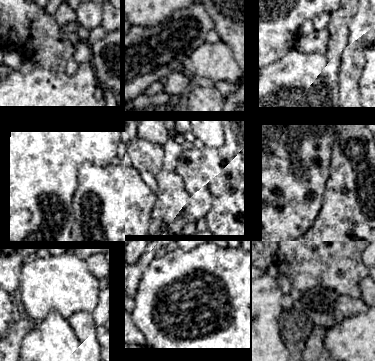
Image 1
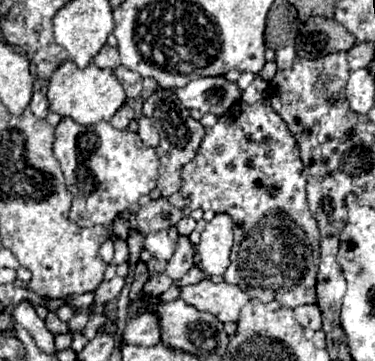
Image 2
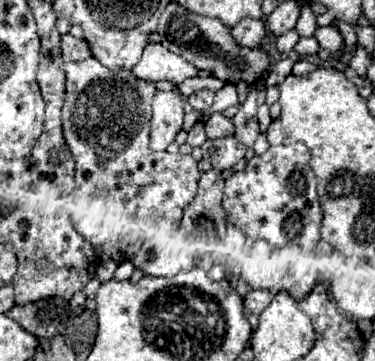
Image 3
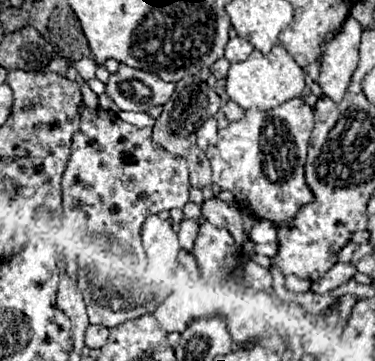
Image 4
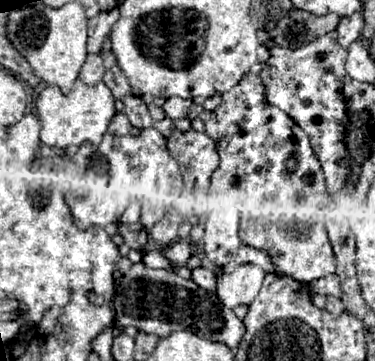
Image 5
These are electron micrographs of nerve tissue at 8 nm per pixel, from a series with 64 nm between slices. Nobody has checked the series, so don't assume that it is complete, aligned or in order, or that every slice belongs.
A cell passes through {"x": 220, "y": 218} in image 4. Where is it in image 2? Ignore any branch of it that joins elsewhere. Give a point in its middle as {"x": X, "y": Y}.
{"x": 158, "y": 213}

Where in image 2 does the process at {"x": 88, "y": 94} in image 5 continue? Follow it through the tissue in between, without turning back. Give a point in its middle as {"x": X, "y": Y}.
{"x": 92, "y": 94}

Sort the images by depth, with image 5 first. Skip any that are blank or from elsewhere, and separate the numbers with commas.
5, 1, 3, 2, 4

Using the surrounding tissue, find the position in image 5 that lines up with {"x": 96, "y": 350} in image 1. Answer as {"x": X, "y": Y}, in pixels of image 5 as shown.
{"x": 85, "y": 31}

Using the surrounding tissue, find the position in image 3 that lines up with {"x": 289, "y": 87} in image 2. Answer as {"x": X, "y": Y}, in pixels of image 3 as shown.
{"x": 74, "y": 269}

